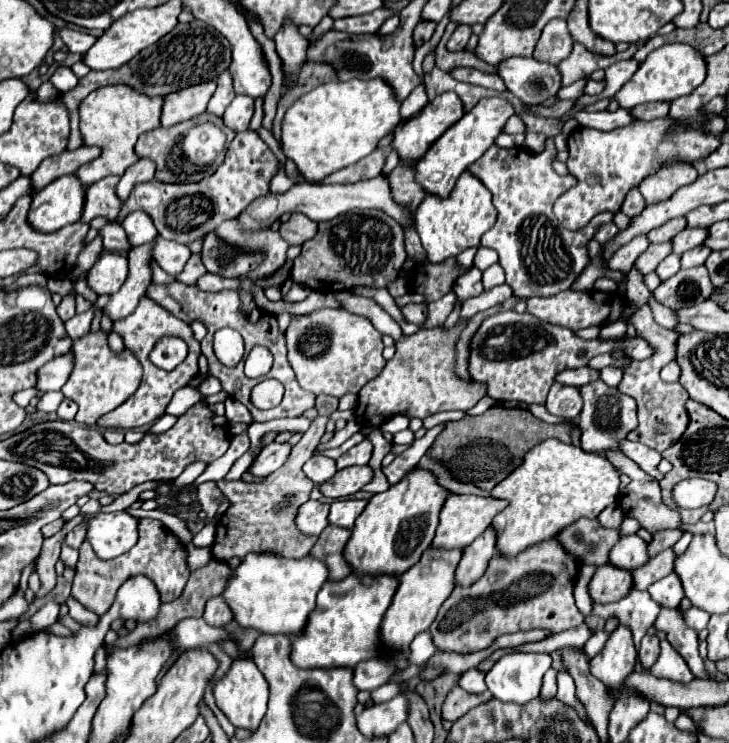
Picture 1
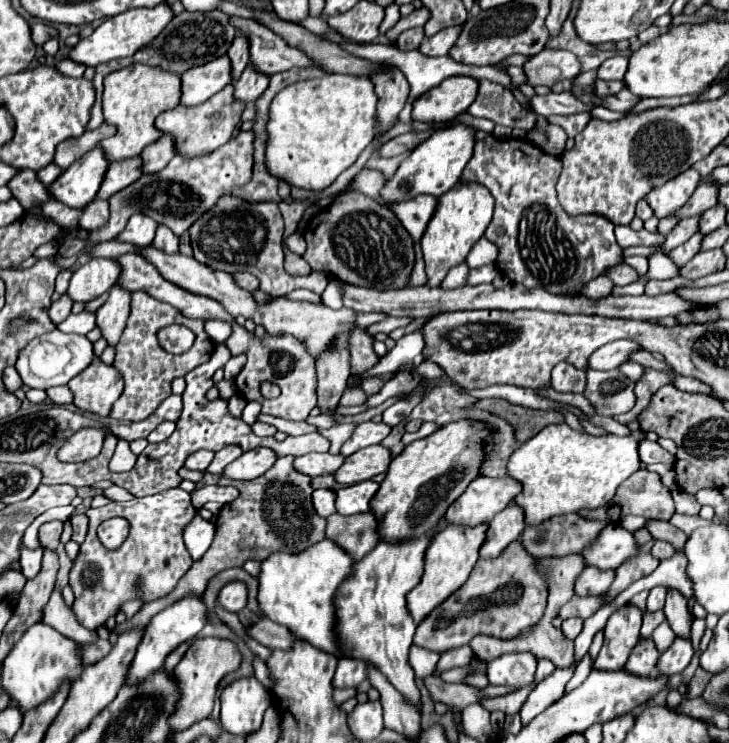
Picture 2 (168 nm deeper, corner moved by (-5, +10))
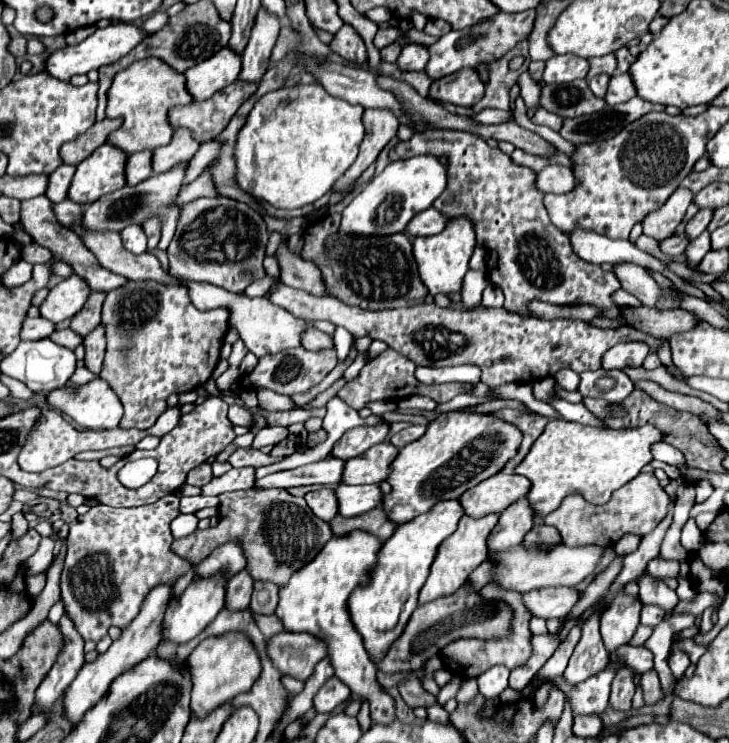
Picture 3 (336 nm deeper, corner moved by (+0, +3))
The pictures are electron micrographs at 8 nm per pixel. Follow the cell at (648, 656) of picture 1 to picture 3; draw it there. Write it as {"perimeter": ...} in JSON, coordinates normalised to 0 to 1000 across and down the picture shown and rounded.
{"perimeter":[[[853,898],[842,917],[840,917],[840,933],[837,933],[837,949],[842,954],[856,954],[861,957],[867,952],[867,938],[872,930],[872,919],[870,919],[870,900],[867,898]]]}

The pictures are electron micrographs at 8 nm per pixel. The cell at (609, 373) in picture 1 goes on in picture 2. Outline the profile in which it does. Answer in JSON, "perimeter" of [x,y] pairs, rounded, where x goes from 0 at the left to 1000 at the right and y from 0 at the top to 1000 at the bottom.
{"perimeter":[[[863,487],[863,493],[849,493],[849,498],[857,506],[863,506],[868,514],[874,514],[882,506],[882,501],[885,501],[885,495],[879,490],[874,490],[874,487]]]}

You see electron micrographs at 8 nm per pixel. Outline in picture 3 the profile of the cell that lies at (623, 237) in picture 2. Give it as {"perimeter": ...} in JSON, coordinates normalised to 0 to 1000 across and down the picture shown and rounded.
{"perimeter":[[[936,311],[936,314],[927,316],[927,319],[916,319],[914,324],[905,324],[905,338],[925,346],[925,343],[936,343],[938,335],[941,335],[941,330],[944,330],[944,319],[941,319],[938,311]]]}

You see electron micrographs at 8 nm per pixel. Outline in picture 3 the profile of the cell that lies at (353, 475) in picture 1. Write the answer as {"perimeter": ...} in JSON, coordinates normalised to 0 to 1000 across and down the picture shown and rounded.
{"perimeter":[[[516,599],[488,618],[477,618],[469,639],[472,653],[497,653],[497,650],[521,650],[535,637],[535,623],[546,612],[540,599]]]}

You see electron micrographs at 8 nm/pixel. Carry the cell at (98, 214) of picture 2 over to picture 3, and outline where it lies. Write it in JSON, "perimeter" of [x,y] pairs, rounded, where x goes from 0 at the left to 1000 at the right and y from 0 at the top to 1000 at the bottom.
{"perimeter":[[[88,268],[85,273],[80,273],[80,276],[74,279],[74,284],[77,284],[77,292],[80,292],[80,297],[82,297],[85,303],[102,303],[102,300],[112,297],[115,279],[107,276],[107,273],[102,273],[102,271]]]}

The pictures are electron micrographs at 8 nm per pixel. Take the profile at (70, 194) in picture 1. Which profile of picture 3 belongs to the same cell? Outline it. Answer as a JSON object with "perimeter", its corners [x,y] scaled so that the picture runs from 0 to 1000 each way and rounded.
{"perimeter":[[[151,195],[134,198],[121,214],[107,219],[93,254],[93,268],[110,276],[123,276],[140,262],[170,252],[170,217],[173,206]]]}

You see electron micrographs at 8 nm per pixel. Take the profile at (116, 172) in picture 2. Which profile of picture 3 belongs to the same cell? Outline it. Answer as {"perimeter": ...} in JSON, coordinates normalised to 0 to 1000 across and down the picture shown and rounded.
{"perimeter":[[[192,203],[173,217],[173,249],[187,249],[209,236],[209,203]]]}

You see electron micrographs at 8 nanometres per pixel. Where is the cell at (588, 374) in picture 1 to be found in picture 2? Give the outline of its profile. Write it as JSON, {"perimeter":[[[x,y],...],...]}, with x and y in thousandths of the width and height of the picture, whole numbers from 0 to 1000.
{"perimeter":[[[846,458],[846,460],[835,460],[830,466],[824,466],[819,474],[811,476],[808,482],[808,495],[816,498],[841,498],[849,495],[852,490],[866,485],[866,476],[879,471],[879,466],[874,466],[874,460],[866,458]]]}

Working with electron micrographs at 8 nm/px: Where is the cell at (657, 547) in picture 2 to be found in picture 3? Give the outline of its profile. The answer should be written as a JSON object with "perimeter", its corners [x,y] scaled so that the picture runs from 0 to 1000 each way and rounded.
{"perimeter":[[[897,750],[889,758],[886,769],[894,777],[903,777],[903,779],[908,779],[908,777],[927,777],[930,769],[933,769],[933,760],[930,760],[930,755],[916,755],[916,752],[908,752],[908,750]]]}

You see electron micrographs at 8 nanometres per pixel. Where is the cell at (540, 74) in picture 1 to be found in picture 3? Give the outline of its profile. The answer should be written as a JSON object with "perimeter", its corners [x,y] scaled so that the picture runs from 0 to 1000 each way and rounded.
{"perimeter":[[[760,74],[749,82],[743,106],[749,112],[779,112],[787,106],[801,106],[807,98],[807,82],[785,74]]]}

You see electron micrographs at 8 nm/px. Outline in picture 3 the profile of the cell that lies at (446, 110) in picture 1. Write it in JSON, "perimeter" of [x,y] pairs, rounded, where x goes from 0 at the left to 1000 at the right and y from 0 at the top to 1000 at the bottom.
{"perimeter":[[[634,93],[631,98],[593,109],[587,131],[604,139],[645,144],[664,131],[664,112],[653,93]]]}

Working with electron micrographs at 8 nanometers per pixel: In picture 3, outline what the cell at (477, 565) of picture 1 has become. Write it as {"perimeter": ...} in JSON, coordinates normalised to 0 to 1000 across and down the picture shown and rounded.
{"perimeter":[[[722,672],[702,677],[697,685],[686,690],[683,707],[675,712],[669,723],[669,744],[691,742],[705,734],[713,734],[719,720],[733,707],[733,690]]]}

